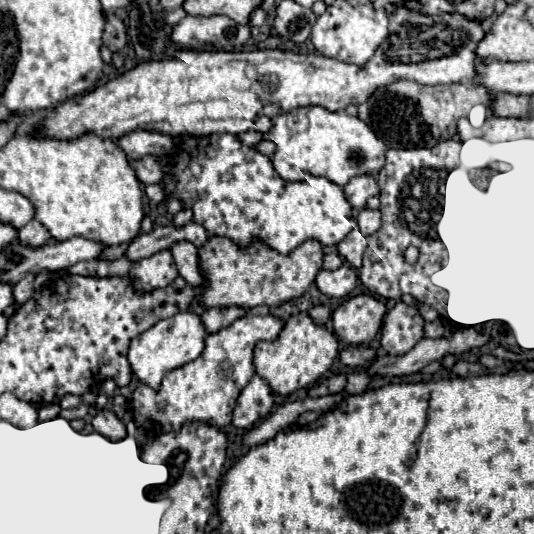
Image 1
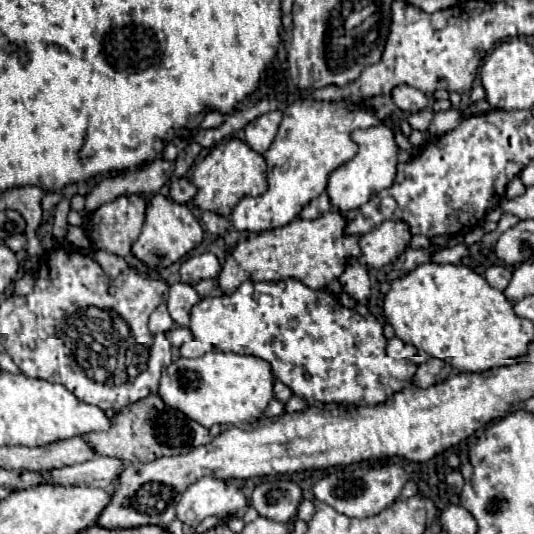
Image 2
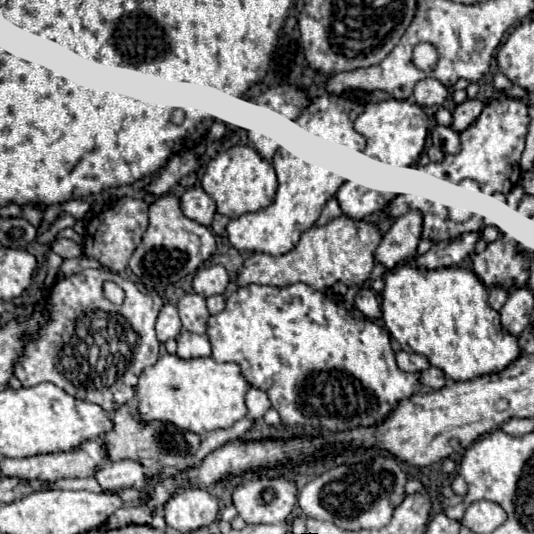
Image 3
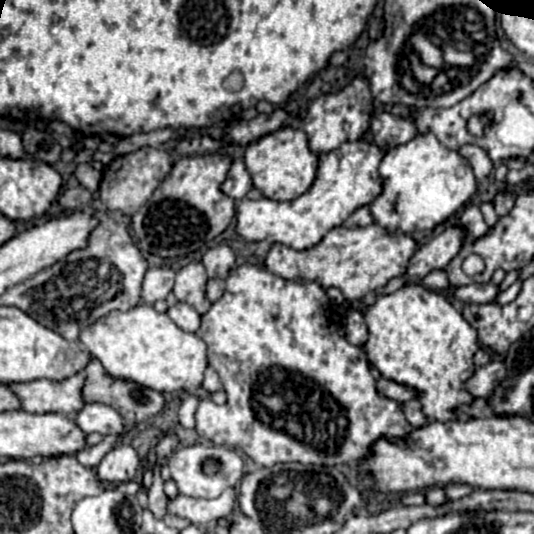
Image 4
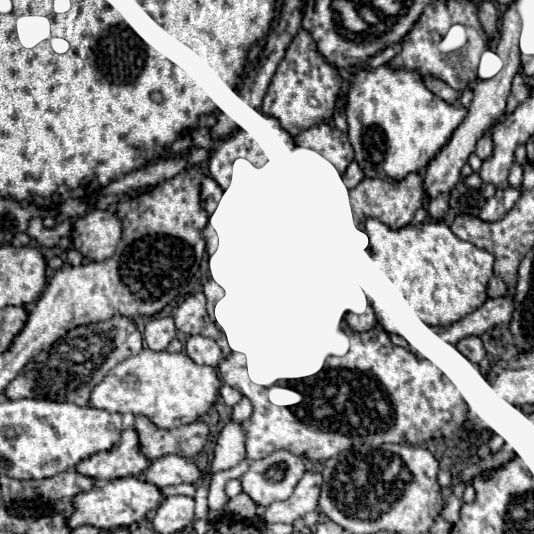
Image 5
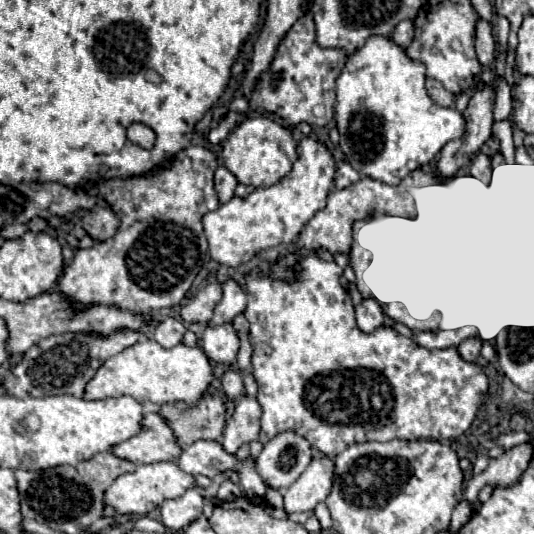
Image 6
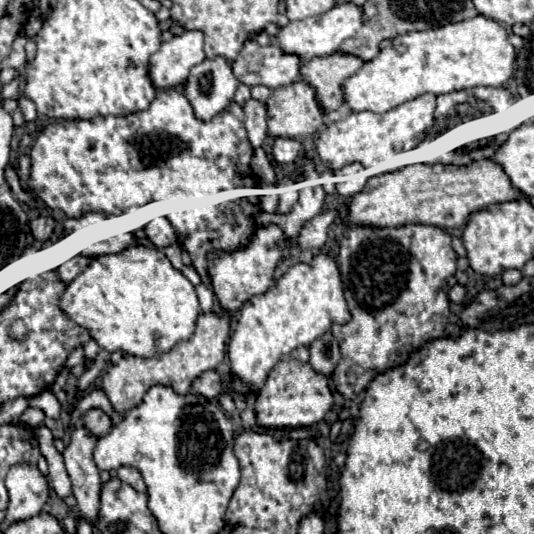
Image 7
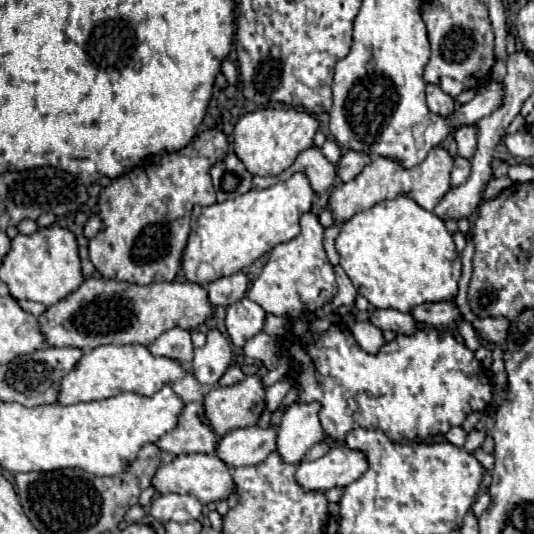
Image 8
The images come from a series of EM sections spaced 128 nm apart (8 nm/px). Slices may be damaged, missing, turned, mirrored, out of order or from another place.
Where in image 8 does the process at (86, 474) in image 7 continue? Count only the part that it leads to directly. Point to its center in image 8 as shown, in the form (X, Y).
(467, 137)

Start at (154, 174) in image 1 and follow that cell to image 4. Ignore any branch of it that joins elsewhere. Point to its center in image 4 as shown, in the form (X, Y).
(400, 394)

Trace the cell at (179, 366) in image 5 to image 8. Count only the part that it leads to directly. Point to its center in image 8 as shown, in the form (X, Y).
(108, 370)

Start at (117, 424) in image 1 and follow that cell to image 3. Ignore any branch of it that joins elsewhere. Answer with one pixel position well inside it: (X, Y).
(430, 92)

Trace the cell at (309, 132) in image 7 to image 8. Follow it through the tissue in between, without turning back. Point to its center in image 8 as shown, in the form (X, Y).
(227, 409)

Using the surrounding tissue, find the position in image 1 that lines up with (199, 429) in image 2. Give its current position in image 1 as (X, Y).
(356, 110)

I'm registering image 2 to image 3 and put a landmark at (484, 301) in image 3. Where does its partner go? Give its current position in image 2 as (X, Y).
(482, 284)

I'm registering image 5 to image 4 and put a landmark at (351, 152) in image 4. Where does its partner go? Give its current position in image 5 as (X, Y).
(317, 125)

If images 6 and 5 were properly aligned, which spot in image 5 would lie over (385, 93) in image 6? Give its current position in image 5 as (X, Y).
(390, 88)

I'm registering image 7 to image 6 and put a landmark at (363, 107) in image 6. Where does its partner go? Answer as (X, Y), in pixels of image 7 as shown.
(205, 453)

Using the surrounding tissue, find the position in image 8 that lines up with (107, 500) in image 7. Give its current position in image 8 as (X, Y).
(466, 73)

